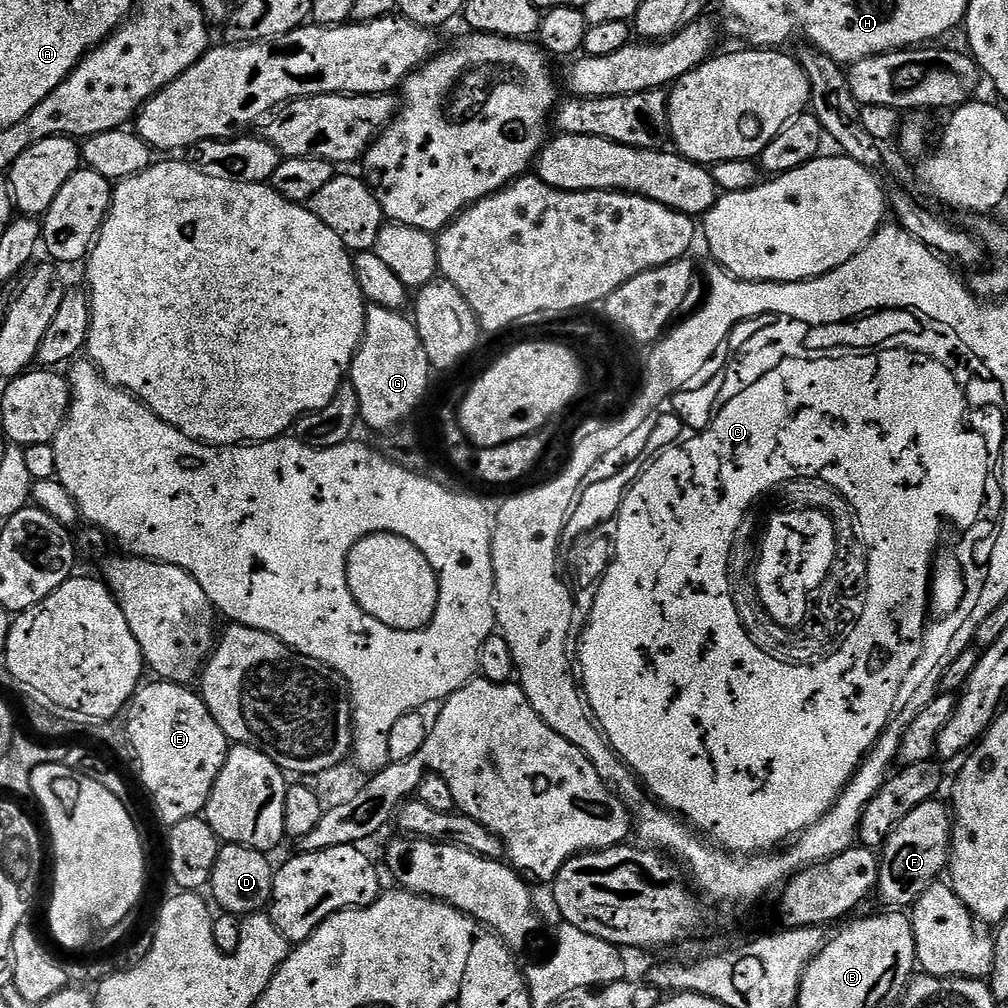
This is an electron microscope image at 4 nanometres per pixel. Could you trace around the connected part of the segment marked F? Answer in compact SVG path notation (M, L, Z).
M933 798L914 806L902 822L892 831L879 853L880 881L878 896L896 910L904 910L916 900L930 885L937 883L945 875L948 855L952 853L952 813L947 803L939 804Z

